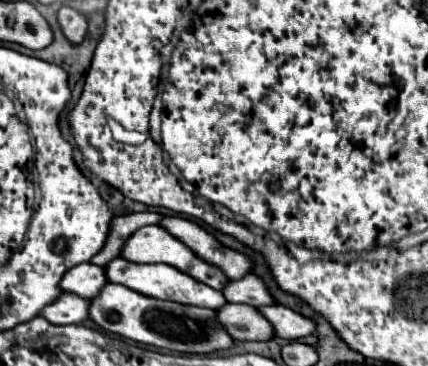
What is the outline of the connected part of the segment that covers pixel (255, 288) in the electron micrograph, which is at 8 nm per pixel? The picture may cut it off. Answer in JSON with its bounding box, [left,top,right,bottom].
[224,273,276,307]

